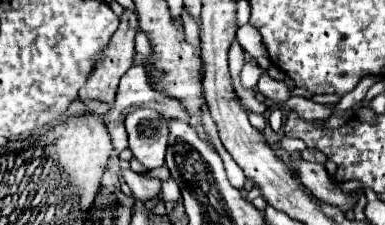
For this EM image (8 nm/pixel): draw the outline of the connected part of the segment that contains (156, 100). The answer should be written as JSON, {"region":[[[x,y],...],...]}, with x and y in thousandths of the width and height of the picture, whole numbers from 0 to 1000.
{"region":[[[340,293],[340,302],[330,311],[330,329],[325,329],[325,338],[314,347],[314,364],[309,364],[299,453],[286,471],[283,502],[262,520],[278,542],[278,560],[283,560],[283,587],[288,587],[288,613],[294,613],[294,649],[299,649],[304,676],[314,676],[314,667],[330,658],[330,587],[325,587],[325,551],[319,551],[319,542],[325,542],[325,516],[330,516],[335,498],[356,489],[356,480],[392,480],[408,498],[418,498],[429,524],[449,524],[449,533],[475,533],[475,542],[491,533],[491,507],[475,489],[475,471],[470,471],[465,444],[449,444],[449,436],[439,436],[434,418],[408,409],[408,400],[392,391],[392,373],[382,364],[377,302],[371,302],[371,293]]]}

